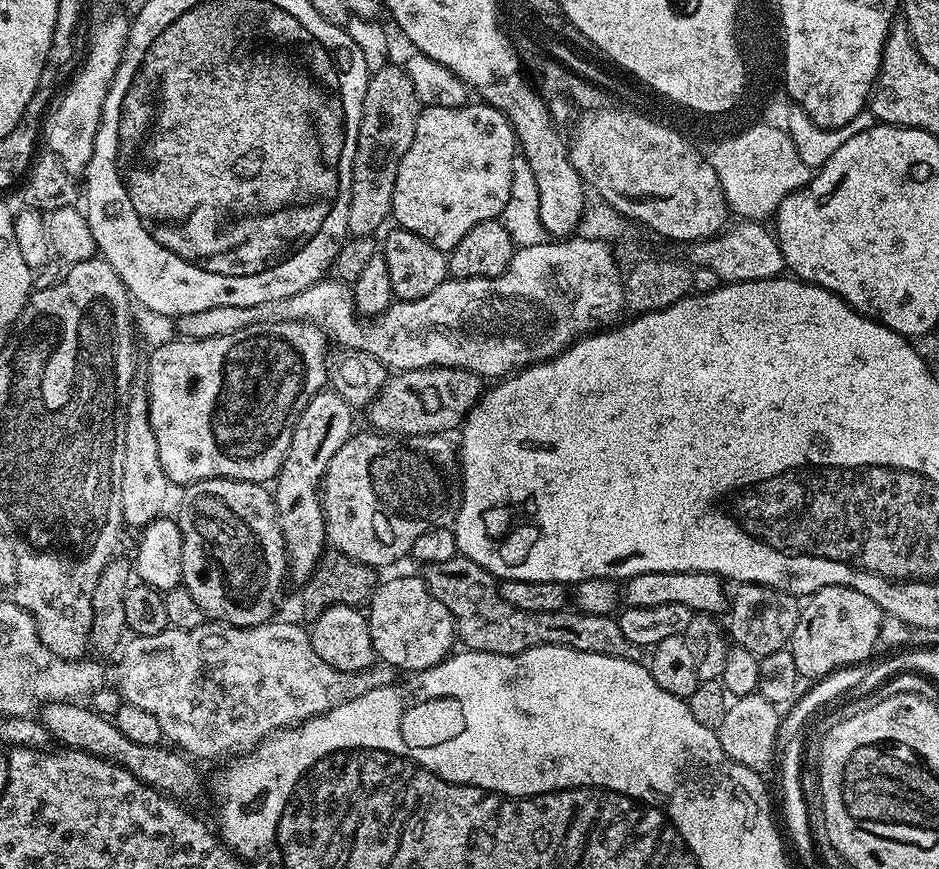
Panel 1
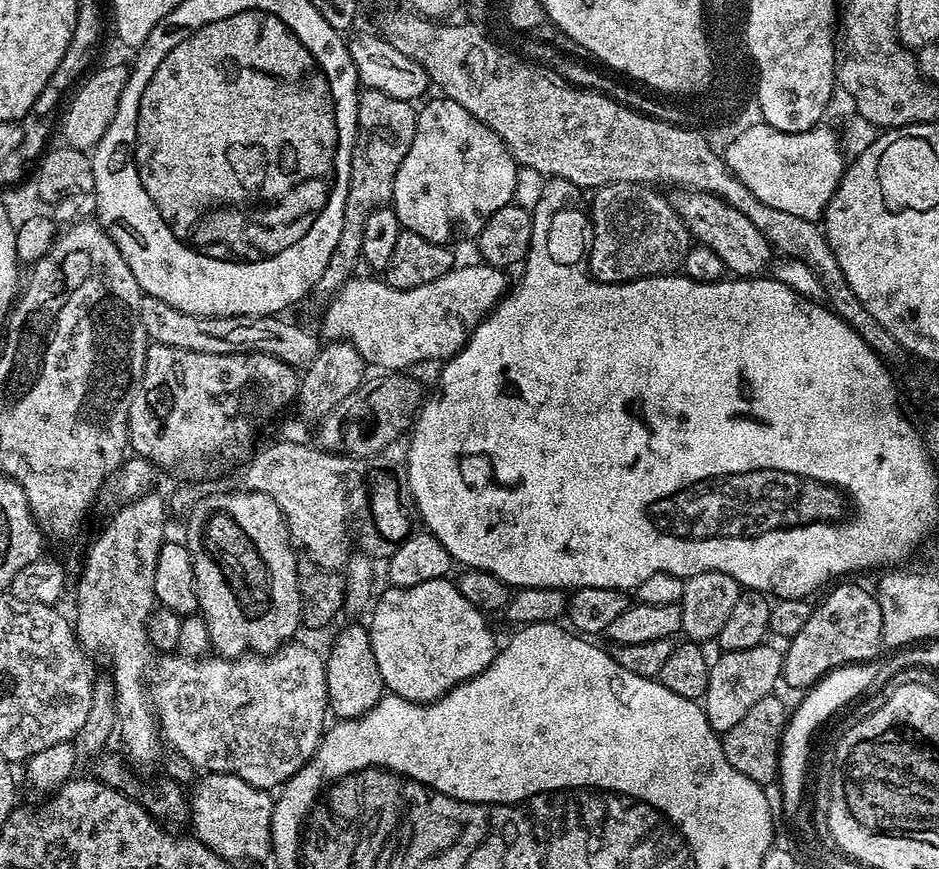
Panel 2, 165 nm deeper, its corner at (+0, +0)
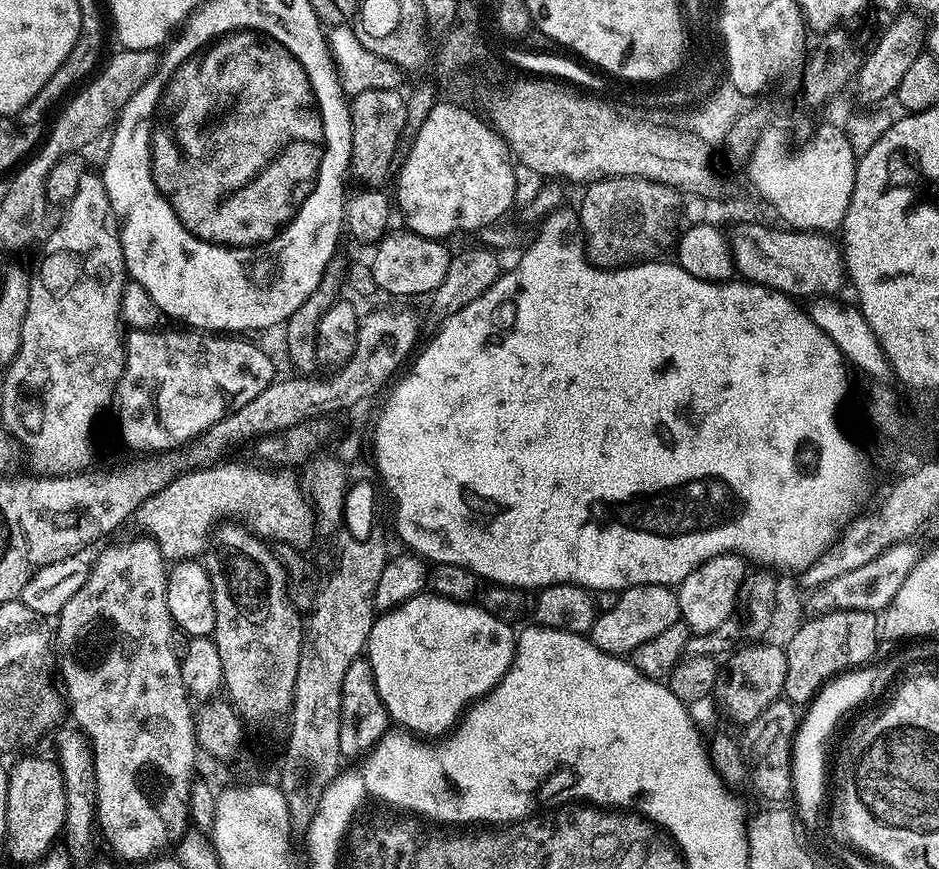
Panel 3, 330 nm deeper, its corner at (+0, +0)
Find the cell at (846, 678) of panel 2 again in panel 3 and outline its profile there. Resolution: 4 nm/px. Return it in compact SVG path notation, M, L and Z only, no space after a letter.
M861 666L833 677L824 684L805 709L806 716L797 725L795 742L792 745L792 790L797 819L816 830L819 827L820 810L826 792L826 744L838 722L848 712L866 701L877 686L879 667Z

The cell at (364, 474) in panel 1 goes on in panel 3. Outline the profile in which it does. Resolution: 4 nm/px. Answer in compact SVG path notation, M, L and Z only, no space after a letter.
M216 462L211 466L200 466L195 470L189 470L187 472L180 473L179 476L176 477L175 480L171 480L169 484L162 490L158 490L156 494L151 496L150 498L146 498L144 502L142 502L139 509L136 511L136 515L134 517L135 523L140 523L140 528L145 537L150 538L157 544L160 548L161 554L163 554L165 561L168 562L181 562L183 560L195 560L197 558L203 557L204 547L208 544L208 531L211 530L212 527L215 526L219 520L226 520L222 522L239 522L243 527L247 528L249 532L260 537L261 540L265 542L279 542L281 544L289 544L290 546L294 546L295 548L299 548L301 550L307 549L307 544L311 542L312 536L315 537L317 535L316 530L316 520L312 514L312 507L308 503L299 483L297 477L292 474L289 474L284 470L269 470L264 466L255 466L256 468L251 468L248 464L221 464L222 462Z

